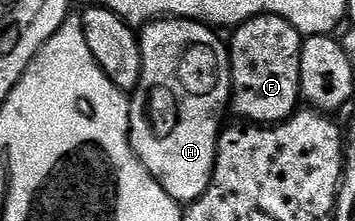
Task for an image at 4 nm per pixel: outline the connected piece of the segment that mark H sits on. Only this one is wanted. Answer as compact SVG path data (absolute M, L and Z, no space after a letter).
M161 16L154 22L149 22L139 31L140 51L142 52L142 76L140 83L130 94L130 132L128 139L132 142L132 151L138 156L140 163L148 169L150 176L162 184L162 188L170 197L181 204L197 202L206 192L206 188L212 179L214 164L216 163L216 145L220 139L224 113L227 115L232 100L232 59L229 47L219 39L217 31L213 27L195 19L183 16Z

